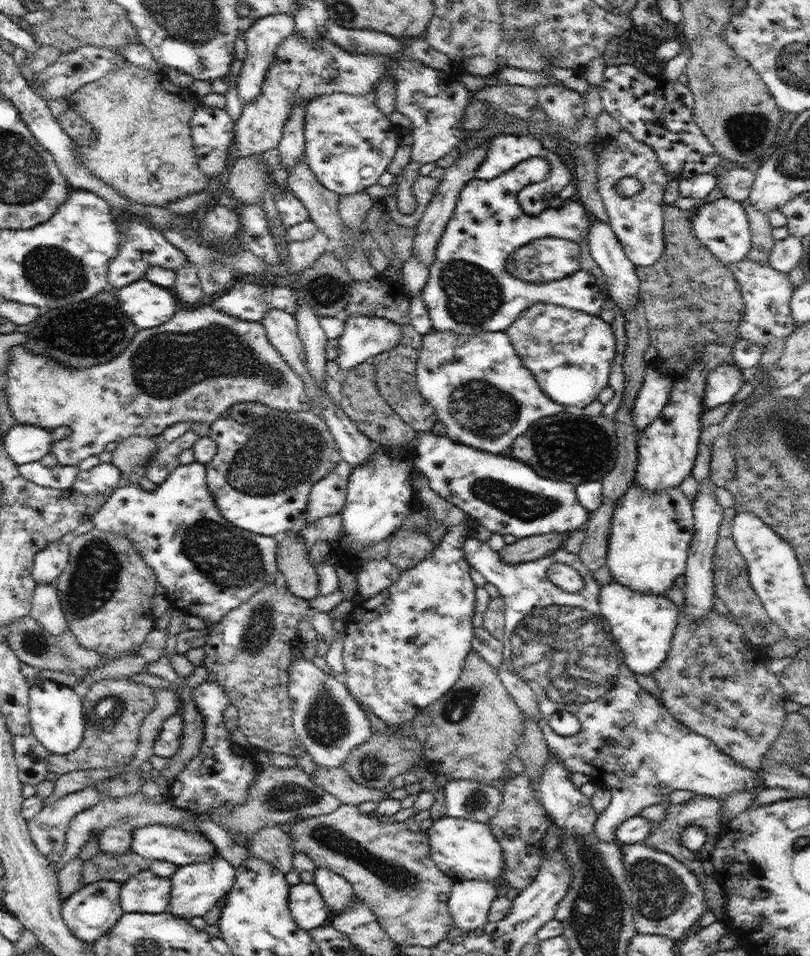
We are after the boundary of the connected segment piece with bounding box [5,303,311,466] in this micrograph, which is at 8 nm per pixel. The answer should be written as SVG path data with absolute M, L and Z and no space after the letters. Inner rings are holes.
M203 303L201 306L188 307L181 305L180 308L174 313L174 316L164 324L154 328L147 328L140 330L132 343L128 345L124 352L116 356L112 361L106 362L106 364L98 364L92 368L84 368L84 370L70 370L70 368L64 368L60 364L56 364L54 360L46 358L44 355L30 354L26 348L22 345L12 346L10 348L10 365L6 370L6 398L8 399L8 407L12 413L12 417L20 425L34 425L39 426L42 430L51 430L55 428L68 428L68 435L62 440L57 440L51 448L51 452L56 455L58 464L67 466L77 466L86 460L88 456L94 456L100 454L105 448L108 442L127 439L134 435L156 437L159 438L162 432L166 430L172 424L176 422L204 422L204 424L210 424L220 419L222 415L229 411L232 406L240 402L258 402L264 404L270 410L277 409L278 411L298 411L302 413L311 409L310 401L307 399L304 382L302 382L300 376L290 368L290 364L282 358L280 352L268 342L268 336L266 336L265 328L262 322L254 322L249 320L242 320L228 313L222 312L220 309L214 308L208 303Z

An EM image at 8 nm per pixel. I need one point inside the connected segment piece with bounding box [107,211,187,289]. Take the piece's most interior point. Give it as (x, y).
(143, 246)

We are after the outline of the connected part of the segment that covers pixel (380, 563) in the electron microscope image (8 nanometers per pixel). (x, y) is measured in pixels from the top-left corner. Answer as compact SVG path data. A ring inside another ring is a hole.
M390 559L366 561L357 570L358 594L371 599L400 578L401 570Z

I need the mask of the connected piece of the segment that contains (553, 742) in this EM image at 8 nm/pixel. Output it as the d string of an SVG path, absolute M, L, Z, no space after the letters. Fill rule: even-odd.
M468 536L463 544L463 553L468 561L470 566L474 567L487 582L490 582L496 586L500 597L505 602L505 635L503 638L503 664L517 676L520 677L520 680L528 685L528 688L531 688L533 692L537 695L537 703L541 712L541 718L539 720L539 725L542 727L542 732L544 735L544 740L547 742L547 747L550 750L550 755L558 757L565 765L566 768L572 772L582 772L592 778L593 783L596 786L606 786L610 776L618 776L620 780L620 786L622 788L620 792L613 792L611 798L610 807L606 811L600 814L597 817L595 823L595 832L596 836L600 841L604 843L614 843L616 842L616 828L620 827L622 822L626 821L628 818L640 815L643 808L650 806L651 804L664 803L664 800L667 800L667 796L676 789L684 789L692 791L696 794L703 794L706 796L712 796L714 798L721 797L724 799L728 795L733 795L734 793L742 792L743 790L753 790L761 784L759 781L759 770L745 768L744 765L738 764L732 757L729 757L727 754L724 754L709 738L690 730L685 724L682 724L679 720L676 720L671 714L670 711L662 704L660 699L652 696L647 690L644 690L639 685L639 682L636 680L636 675L628 668L628 665L621 658L619 645L610 637L610 631L607 629L605 618L601 615L599 596L601 591L601 584L596 581L594 576L591 574L591 570L581 561L579 554L573 554L564 548L556 549L553 553L550 553L542 558L539 558L535 561L508 564L505 563L498 551L492 550L486 541L480 541L475 536ZM552 563L566 563L570 566L573 566L583 578L585 582L585 587L579 592L566 592L561 588L558 588L553 582L550 582L547 572L548 568L552 566ZM568 710L574 712L574 714L580 719L581 729L574 736L560 736L552 730L552 727L549 724L549 718L551 714L555 712ZM607 740L613 740L613 743L609 745Z

